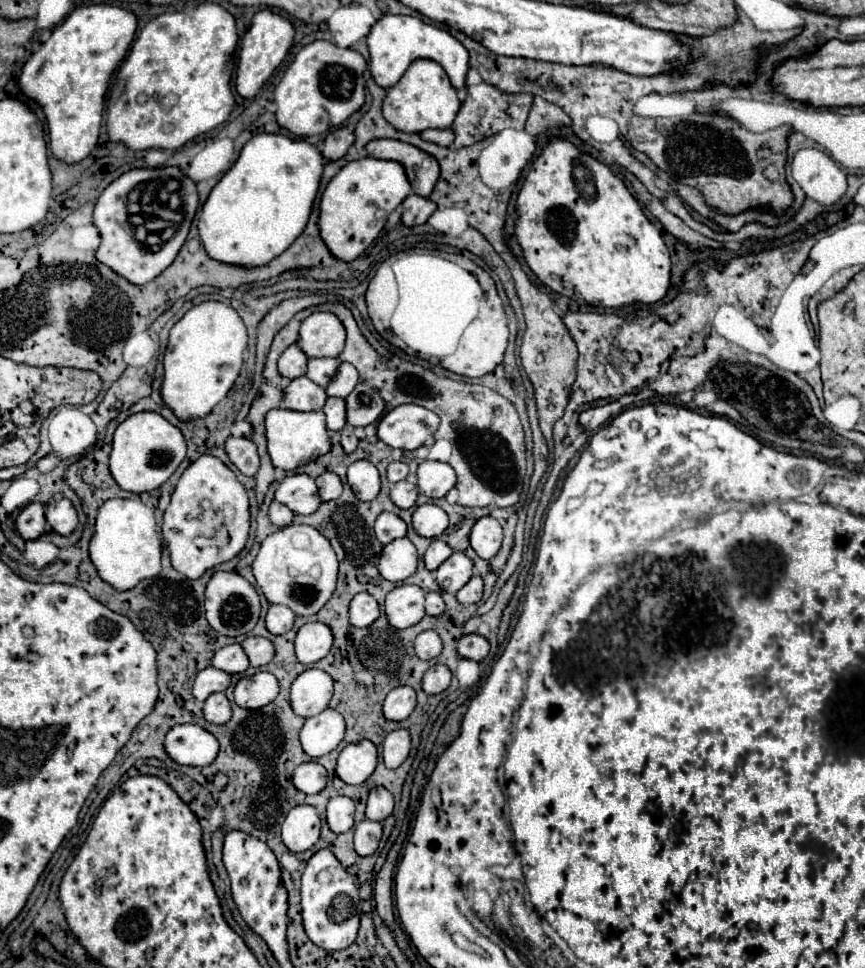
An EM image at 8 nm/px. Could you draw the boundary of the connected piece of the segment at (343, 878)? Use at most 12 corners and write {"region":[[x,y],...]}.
{"region":[[329,849],[307,861],[305,933],[337,951],[355,941],[359,889]]}

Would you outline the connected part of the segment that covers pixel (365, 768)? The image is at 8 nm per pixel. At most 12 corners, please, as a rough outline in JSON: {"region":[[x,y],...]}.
{"region":[[369,739],[347,745],[337,777],[363,785],[377,765]]}

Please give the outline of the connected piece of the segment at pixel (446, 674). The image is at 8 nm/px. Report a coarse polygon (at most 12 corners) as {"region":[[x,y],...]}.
{"region":[[433,665],[423,677],[427,695],[441,693],[451,683],[447,665]]}

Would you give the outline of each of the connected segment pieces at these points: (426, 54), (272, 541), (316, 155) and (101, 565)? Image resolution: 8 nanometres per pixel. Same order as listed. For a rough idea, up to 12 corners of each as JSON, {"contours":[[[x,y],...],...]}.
{"contours":[[[383,15],[367,37],[371,75],[393,87],[423,57],[461,89],[467,49],[445,29]],[[311,525],[271,533],[253,561],[269,603],[315,615],[337,557]],[[253,135],[201,209],[209,257],[261,267],[303,233],[325,159]],[[105,501],[89,553],[119,591],[161,571],[153,511]]]}

